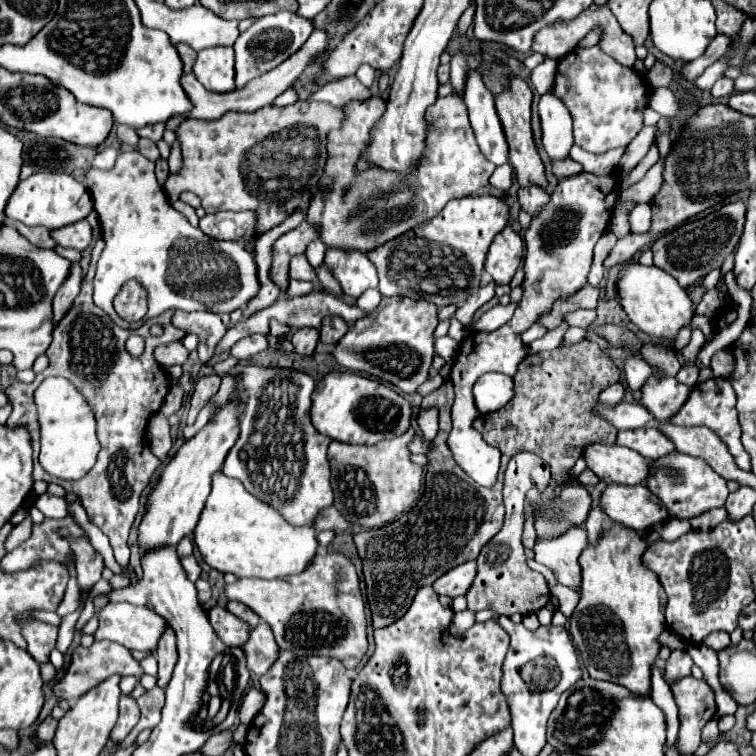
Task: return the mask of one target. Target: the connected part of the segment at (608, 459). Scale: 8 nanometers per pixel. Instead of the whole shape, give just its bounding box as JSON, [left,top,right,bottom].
[584,444,650,484]

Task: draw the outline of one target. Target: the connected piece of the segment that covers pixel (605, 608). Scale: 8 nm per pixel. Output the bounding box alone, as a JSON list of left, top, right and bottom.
[570,524,666,694]

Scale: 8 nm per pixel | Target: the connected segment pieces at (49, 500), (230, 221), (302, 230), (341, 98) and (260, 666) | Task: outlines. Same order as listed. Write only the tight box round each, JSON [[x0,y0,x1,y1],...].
[[34,494,68,518],[200,212,258,242],[270,220,318,294],[308,76,372,106],[242,622,280,676]]

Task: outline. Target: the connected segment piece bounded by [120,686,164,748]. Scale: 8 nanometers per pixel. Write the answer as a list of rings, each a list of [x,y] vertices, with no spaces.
[[[152,688],[148,690],[144,696],[138,698],[138,706],[142,710],[142,716],[140,716],[140,722],[136,724],[136,728],[130,732],[130,736],[126,736],[120,744],[120,748],[128,748],[134,744],[138,732],[142,732],[144,728],[154,728],[158,722],[160,722],[160,710],[162,710],[162,704],[164,704],[164,690],[162,688]]]

